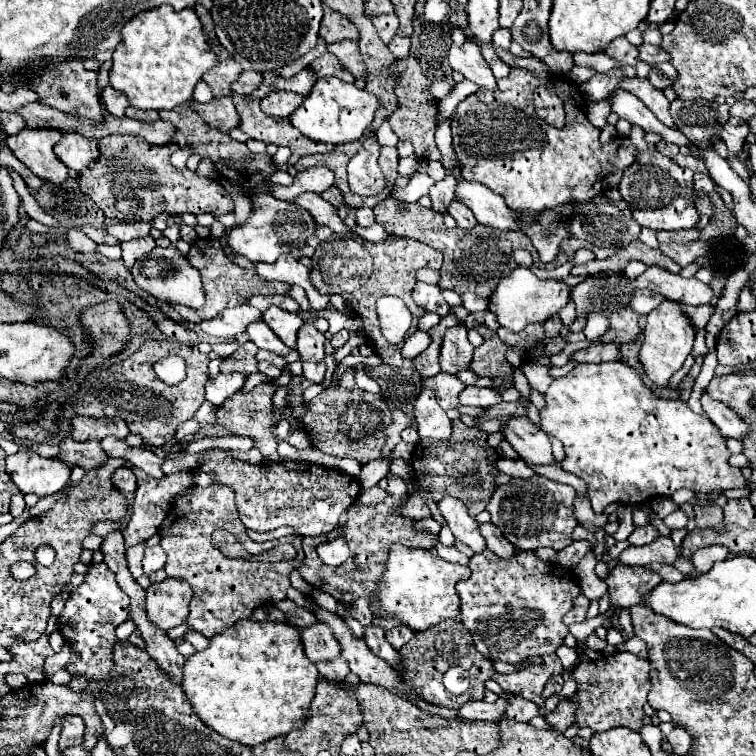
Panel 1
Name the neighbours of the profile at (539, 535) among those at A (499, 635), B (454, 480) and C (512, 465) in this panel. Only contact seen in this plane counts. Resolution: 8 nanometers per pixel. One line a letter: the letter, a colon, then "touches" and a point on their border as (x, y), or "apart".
A: touches (524, 550)
B: touches (491, 497)
C: touches (524, 478)

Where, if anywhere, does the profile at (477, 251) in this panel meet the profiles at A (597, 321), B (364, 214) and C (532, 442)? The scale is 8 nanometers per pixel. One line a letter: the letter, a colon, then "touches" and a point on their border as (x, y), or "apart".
A: apart
B: touches (374, 214)
C: apart

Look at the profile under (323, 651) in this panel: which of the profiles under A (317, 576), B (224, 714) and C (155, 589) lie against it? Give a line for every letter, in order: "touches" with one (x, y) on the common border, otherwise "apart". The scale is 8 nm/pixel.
A: apart
B: touches (303, 649)
C: apart

